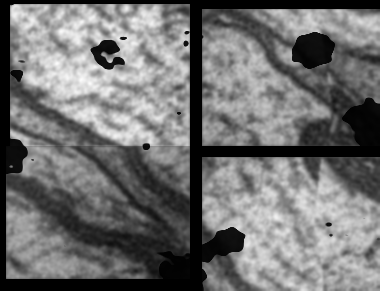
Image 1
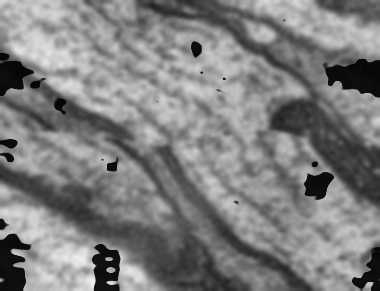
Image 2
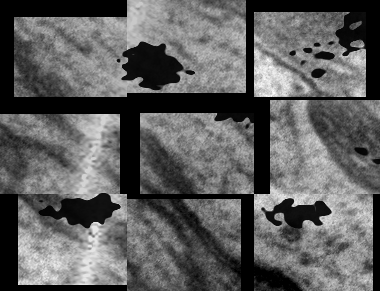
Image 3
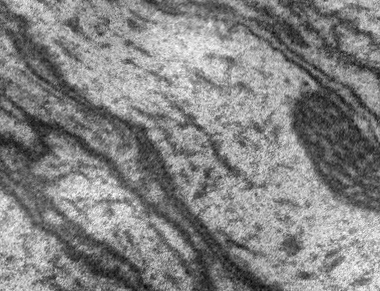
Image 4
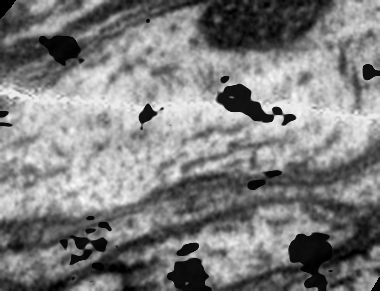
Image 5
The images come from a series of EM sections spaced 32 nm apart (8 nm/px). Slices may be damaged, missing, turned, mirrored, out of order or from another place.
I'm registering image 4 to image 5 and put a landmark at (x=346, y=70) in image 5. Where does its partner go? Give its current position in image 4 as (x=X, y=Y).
(x=337, y=254)

